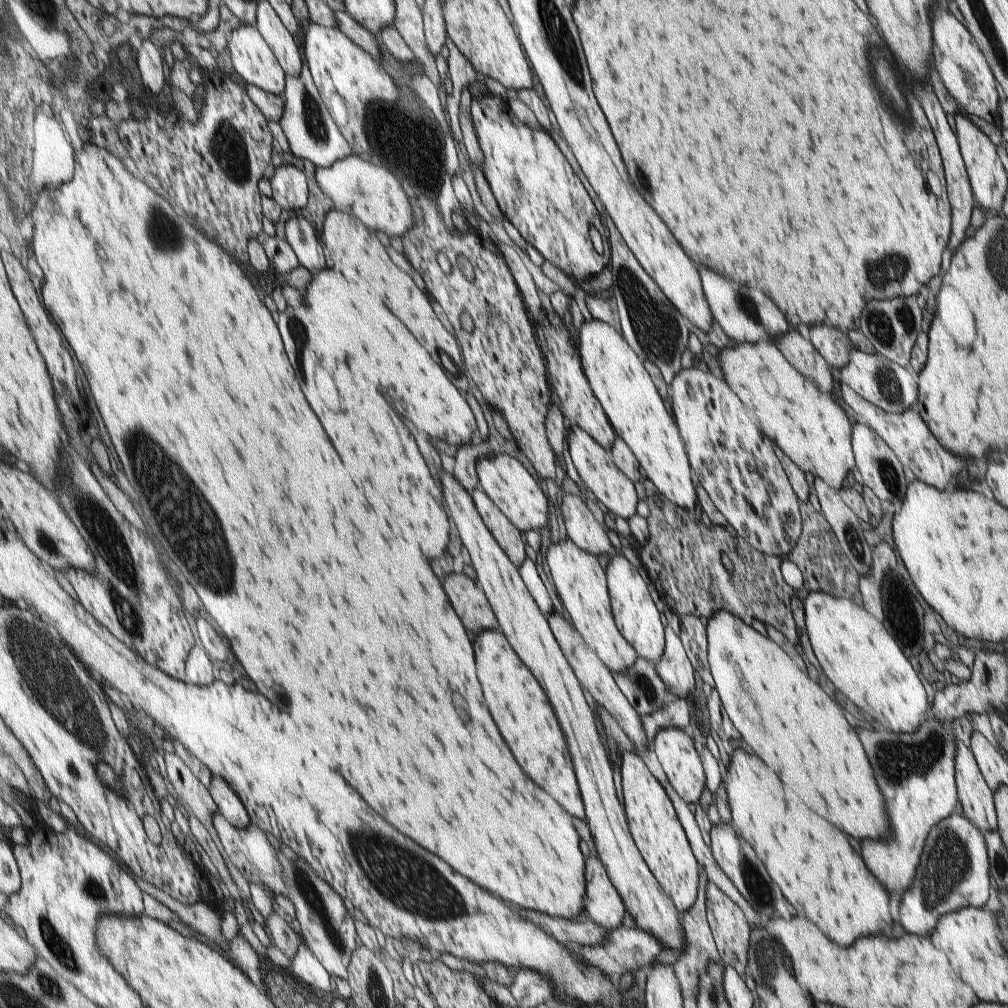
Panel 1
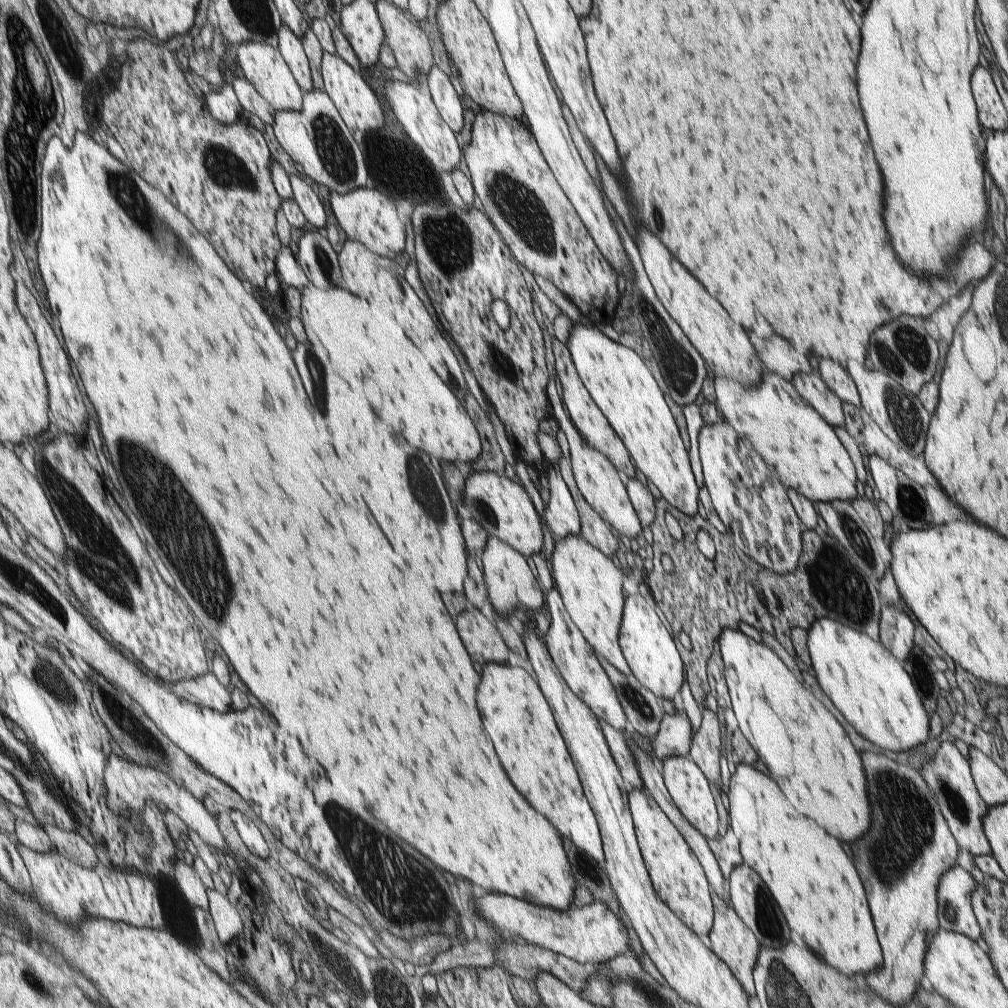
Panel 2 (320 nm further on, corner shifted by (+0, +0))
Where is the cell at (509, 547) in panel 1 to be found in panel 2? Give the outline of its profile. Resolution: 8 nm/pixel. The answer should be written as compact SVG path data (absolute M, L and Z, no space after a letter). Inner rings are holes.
M496 536L487 537L481 552L481 562L486 595L492 610L499 616L507 618L516 608L529 608L532 612L541 609L543 600L541 600L541 590L537 586L538 580L535 580L525 558L515 548L510 547Z

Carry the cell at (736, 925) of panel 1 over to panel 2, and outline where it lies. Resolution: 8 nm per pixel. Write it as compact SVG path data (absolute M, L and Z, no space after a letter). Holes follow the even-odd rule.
M711 894L711 900L713 900L713 928L709 931L706 945L713 950L717 958L720 958L729 967L729 970L735 975L740 985L744 987L748 996L756 996L756 989L752 978L754 975L753 964L756 964L755 956L758 956L757 950L760 950L760 948L757 948L759 946L757 938L739 920L731 905L725 904L725 901L715 896L715 894Z

